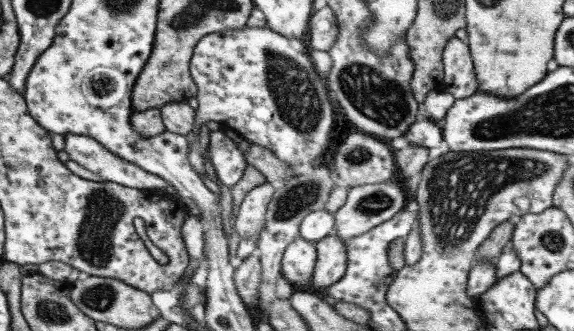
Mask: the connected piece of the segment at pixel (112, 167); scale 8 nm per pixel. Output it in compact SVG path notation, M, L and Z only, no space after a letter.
M66 133L62 136L64 139L63 151L67 153L68 159L75 161L77 165L85 167L85 169L88 169L91 173L95 173L95 175L98 175L105 181L115 182L119 185L138 190L163 189L171 186L168 181L161 179L158 175L143 171L143 169L137 167L133 162L125 161L113 155L113 153L97 142L96 139L91 139L91 137L86 135L75 135L72 133Z

